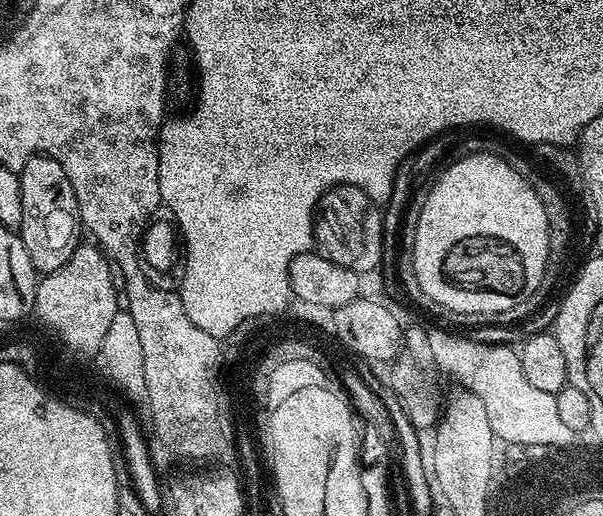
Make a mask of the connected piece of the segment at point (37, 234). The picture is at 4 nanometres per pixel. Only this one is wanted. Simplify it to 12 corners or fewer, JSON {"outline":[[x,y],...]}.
{"outline":[[49,156],[19,169],[21,242],[37,273],[82,243],[80,203]]}

